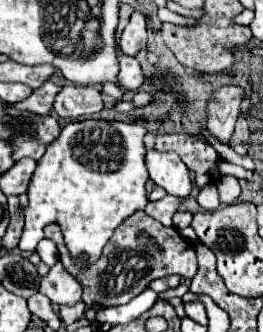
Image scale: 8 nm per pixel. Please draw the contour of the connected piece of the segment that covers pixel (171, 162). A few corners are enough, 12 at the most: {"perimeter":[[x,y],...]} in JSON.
{"perimeter":[[148,149],[150,179],[186,199],[194,185],[176,153]]}

